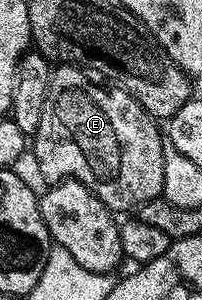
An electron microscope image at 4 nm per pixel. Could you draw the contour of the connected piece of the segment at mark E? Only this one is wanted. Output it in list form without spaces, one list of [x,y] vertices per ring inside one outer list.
[[[58,63],[51,68],[44,109],[40,111],[40,125],[32,134],[34,161],[46,183],[74,178],[93,192],[111,211],[137,210],[154,197],[162,196],[164,187],[164,137],[158,134],[155,118],[138,100],[124,89],[97,85],[85,68],[73,63]]]

